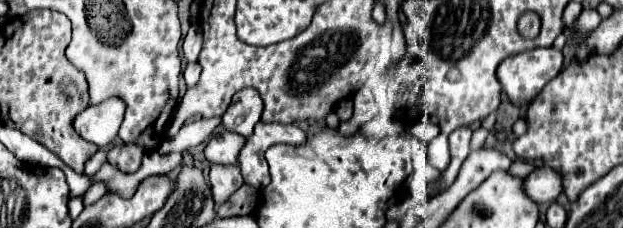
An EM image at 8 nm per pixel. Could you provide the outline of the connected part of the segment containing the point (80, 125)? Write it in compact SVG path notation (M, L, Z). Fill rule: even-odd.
M112 96L96 106L88 106L86 110L82 110L74 120L74 128L84 140L94 142L100 148L108 146L118 136L124 110L126 110L124 100Z

